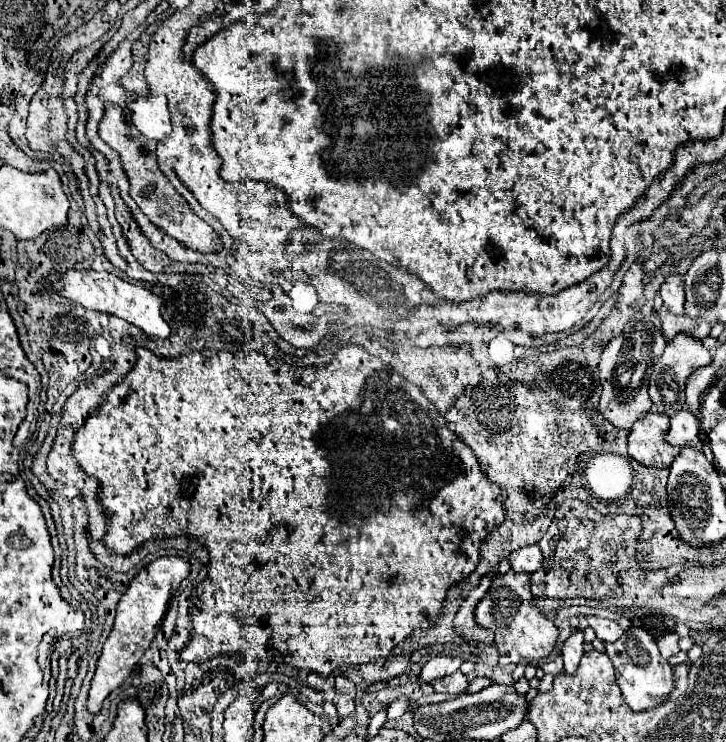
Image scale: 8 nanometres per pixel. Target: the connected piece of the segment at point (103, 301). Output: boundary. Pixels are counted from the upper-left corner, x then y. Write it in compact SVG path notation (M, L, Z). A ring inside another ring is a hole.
M69 270L67 274L61 276L61 282L63 282L63 290L59 294L63 298L67 298L67 300L71 300L71 302L75 302L87 310L97 310L97 312L119 316L149 336L169 338L171 330L161 316L161 304L163 302L159 296L151 294L147 288L125 282L115 274L95 272L95 270Z

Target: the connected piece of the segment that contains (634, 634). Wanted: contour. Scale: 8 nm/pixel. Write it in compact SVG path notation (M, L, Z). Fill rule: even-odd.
M643 628L625 630L617 642L607 644L607 654L615 666L615 678L617 686L621 688L623 700L627 702L629 708L633 708L633 712L643 712L649 710L651 706L659 706L673 692L675 688L673 668L667 660L661 658L653 636Z

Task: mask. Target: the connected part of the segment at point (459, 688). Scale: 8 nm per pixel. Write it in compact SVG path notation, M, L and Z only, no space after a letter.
M457 670L455 674L449 674L445 678L435 680L431 686L435 688L435 692L443 692L443 694L463 694L467 690L467 686L469 686L469 680L467 680L467 676L461 670Z

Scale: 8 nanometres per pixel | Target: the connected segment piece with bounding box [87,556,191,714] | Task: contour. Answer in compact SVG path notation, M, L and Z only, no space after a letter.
M163 556L157 558L155 562L147 564L129 584L127 592L121 596L117 604L117 616L113 630L103 646L103 652L97 660L97 670L91 680L89 688L89 698L87 698L87 710L91 714L99 714L103 700L117 688L121 686L131 672L137 668L141 656L149 650L155 634L159 632L161 620L169 608L169 600L173 592L179 588L179 584L189 576L189 562L185 558L175 558L175 556Z

